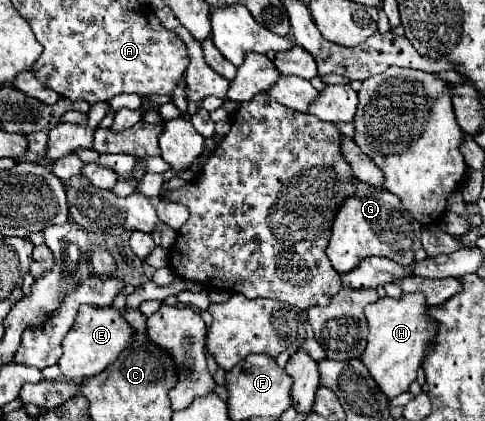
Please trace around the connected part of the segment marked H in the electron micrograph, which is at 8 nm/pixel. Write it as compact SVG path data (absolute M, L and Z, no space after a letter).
M403 293L399 299L381 297L365 307L365 317L369 321L369 337L361 361L367 365L381 391L393 399L407 391L415 381L417 369L433 349L433 341L439 331L437 321L429 317L429 305L423 293Z

